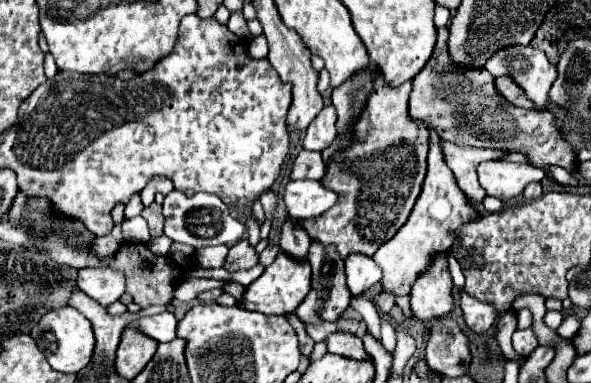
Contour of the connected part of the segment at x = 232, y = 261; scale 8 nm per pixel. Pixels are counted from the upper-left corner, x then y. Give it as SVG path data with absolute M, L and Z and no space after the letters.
M241 239L229 249L229 257L227 257L223 269L233 273L233 271L239 271L239 269L249 269L257 263L259 263L259 255L255 253L255 249L249 245L247 239Z

